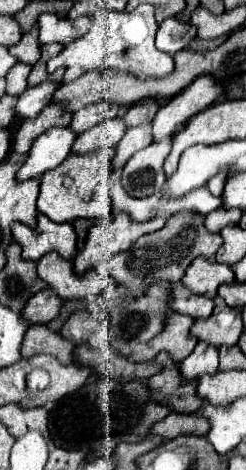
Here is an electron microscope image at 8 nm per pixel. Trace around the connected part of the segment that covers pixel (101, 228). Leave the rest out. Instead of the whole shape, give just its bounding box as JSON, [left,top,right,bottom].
[74,213,164,273]

